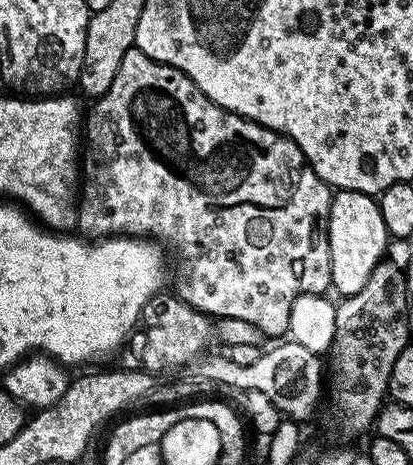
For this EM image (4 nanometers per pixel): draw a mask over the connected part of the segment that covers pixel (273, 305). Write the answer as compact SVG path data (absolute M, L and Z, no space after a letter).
M137 49L124 53L124 61L120 61L120 70L116 73L116 81L112 81L112 89L108 89L108 93L104 93L93 104L94 107L89 108L88 114L84 119L84 154L80 159L80 198L78 200L78 226L77 230L81 232L87 240L97 241L100 239L108 239L111 237L149 237L154 241L161 241L163 244L171 243L176 250L182 251L182 268L178 271L178 288L177 294L188 305L192 305L197 311L202 311L205 315L213 317L215 320L220 319L239 319L240 321L248 321L248 325L252 325L256 329L260 329L263 336L270 335L285 336L290 330L290 314L292 313L292 305L296 301L296 297L301 295L321 295L327 294L332 287L332 253L330 252L330 242L328 241L328 225L330 224L330 201L332 198L332 189L325 181L319 177L309 163L307 163L304 153L294 144L287 135L280 135L277 131L262 127L259 123L254 123L250 119L246 119L243 115L237 115L231 111L224 111L220 105L216 105L195 83L188 78L183 71L175 67L164 65L160 61L156 61L152 57L148 57L143 51Z

